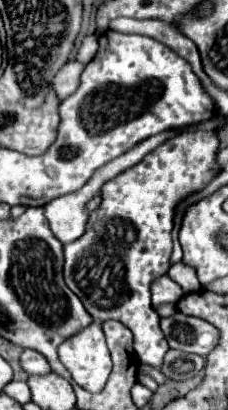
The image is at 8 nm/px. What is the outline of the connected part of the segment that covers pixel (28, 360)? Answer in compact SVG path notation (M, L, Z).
M25 349L21 355L21 367L29 373L29 375L45 375L51 371L47 359L33 349Z

